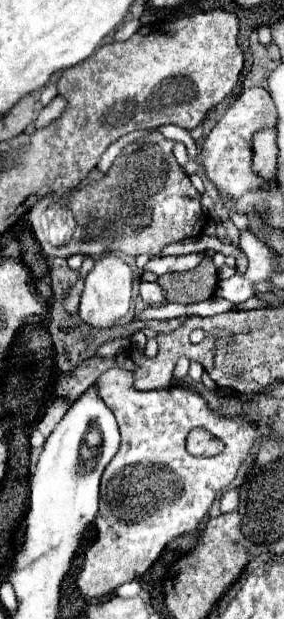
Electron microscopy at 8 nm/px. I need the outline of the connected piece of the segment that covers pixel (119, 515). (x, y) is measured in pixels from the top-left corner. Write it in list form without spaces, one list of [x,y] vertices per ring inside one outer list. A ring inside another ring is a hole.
[[[111,368],[97,380],[101,398],[117,418],[121,430],[121,446],[101,478],[99,512],[93,521],[97,540],[93,546],[87,548],[87,552],[83,552],[85,564],[77,578],[77,586],[85,592],[85,598],[103,598],[121,584],[143,576],[149,570],[149,566],[157,560],[167,542],[179,536],[193,534],[199,528],[201,520],[207,516],[213,500],[223,492],[223,488],[227,488],[233,482],[239,468],[249,458],[249,452],[259,436],[259,420],[251,418],[249,414],[223,418],[217,410],[211,410],[199,394],[187,388],[171,386],[165,390],[141,392],[133,383],[133,374],[129,370],[125,372],[123,368]],[[195,426],[207,428],[212,435],[222,439],[225,450],[209,458],[191,456],[185,448],[185,438],[189,430]]]

